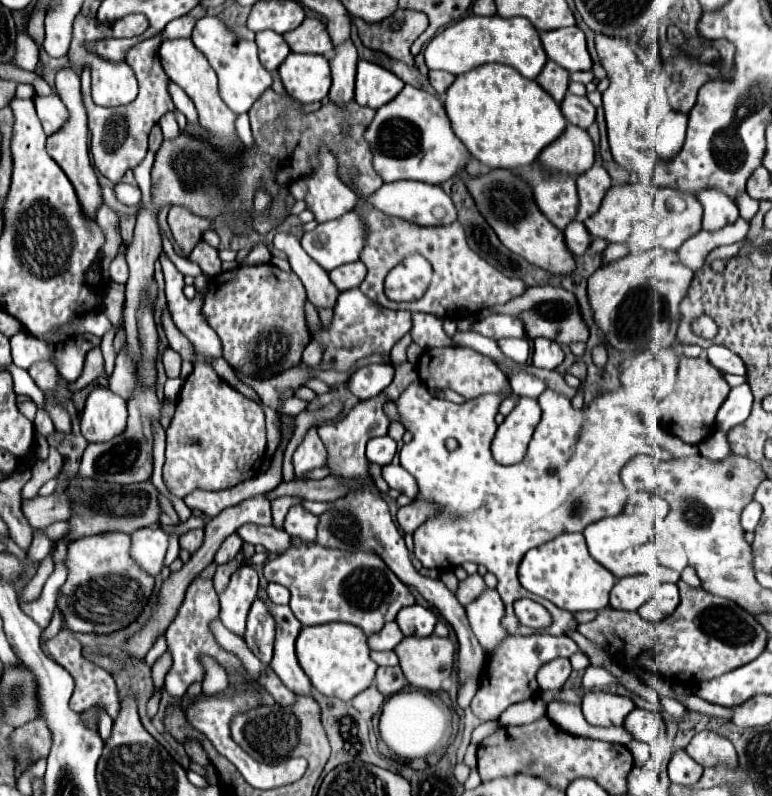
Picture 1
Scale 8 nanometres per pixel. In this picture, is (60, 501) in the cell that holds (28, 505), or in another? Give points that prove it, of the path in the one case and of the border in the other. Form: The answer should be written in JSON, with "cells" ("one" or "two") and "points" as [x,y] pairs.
{"cells":"one","points":[[48,503]]}

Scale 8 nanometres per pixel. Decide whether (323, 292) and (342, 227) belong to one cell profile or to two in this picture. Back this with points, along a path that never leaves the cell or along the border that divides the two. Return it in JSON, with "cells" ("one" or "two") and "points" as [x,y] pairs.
{"cells":"two","points":[[301,239],[301,246],[303,246],[305,252],[321,268],[324,268],[329,273]]}

